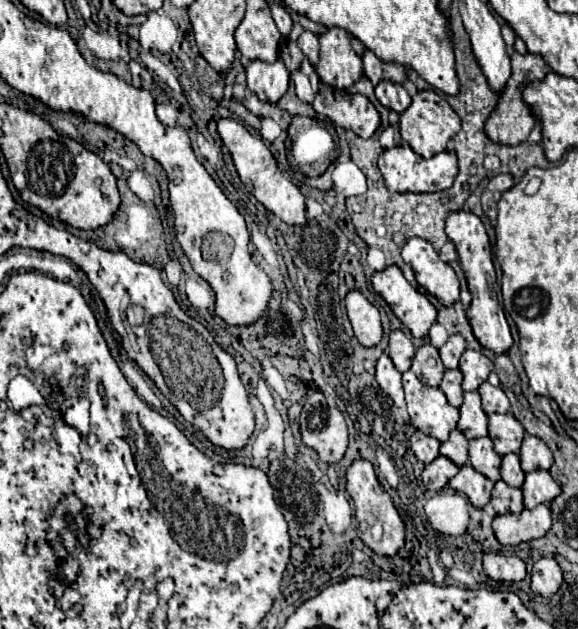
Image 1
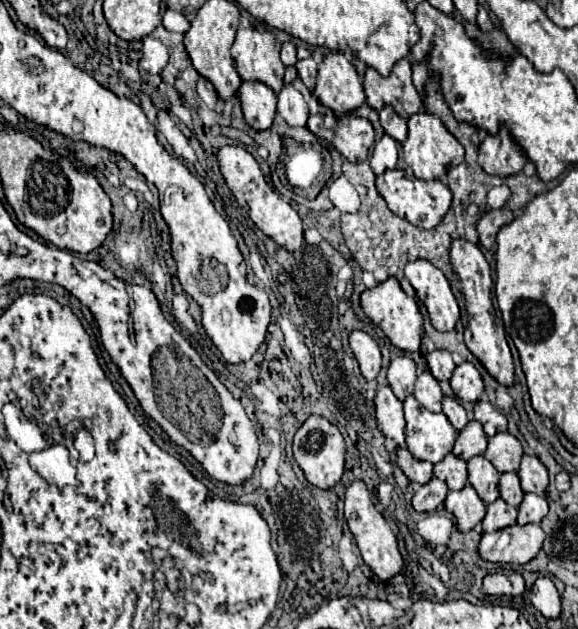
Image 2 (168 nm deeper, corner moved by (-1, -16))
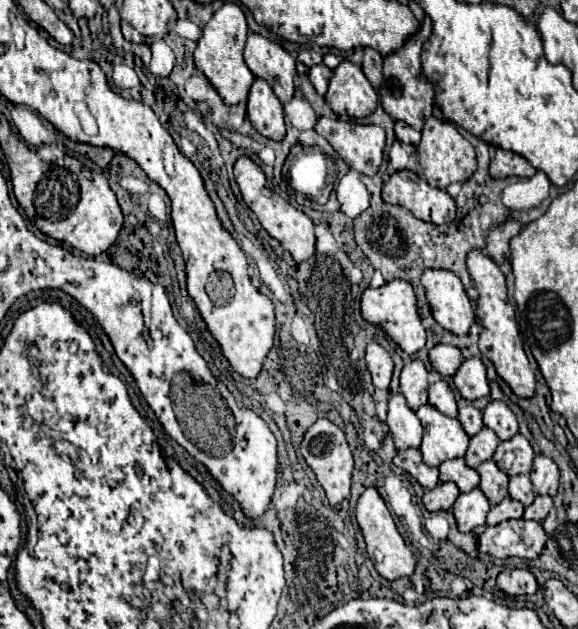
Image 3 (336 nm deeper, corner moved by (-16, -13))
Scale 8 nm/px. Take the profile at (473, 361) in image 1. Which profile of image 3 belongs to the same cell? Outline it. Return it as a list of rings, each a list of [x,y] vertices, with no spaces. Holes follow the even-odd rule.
[[[478,357],[468,359],[458,367],[458,371],[454,375],[454,385],[466,401],[474,401],[474,399],[490,395],[486,367],[482,365],[482,361]]]

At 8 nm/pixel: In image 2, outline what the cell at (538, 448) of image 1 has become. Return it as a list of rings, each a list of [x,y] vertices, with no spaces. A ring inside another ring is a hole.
[[[523,456],[521,468],[519,468],[519,480],[523,492],[535,492],[535,494],[545,494],[547,490],[547,468],[537,456]]]

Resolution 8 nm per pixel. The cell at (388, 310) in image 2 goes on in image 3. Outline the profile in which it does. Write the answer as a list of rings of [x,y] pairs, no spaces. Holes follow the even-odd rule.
[[[390,281],[378,289],[368,287],[362,293],[360,313],[362,313],[364,321],[378,325],[408,355],[420,351],[426,343],[426,331],[420,323],[420,315],[418,315],[418,307],[416,307],[416,295],[412,291],[412,285],[408,285],[408,281]]]

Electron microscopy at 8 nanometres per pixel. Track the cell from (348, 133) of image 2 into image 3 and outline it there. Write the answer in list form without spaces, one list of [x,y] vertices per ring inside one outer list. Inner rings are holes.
[[[320,117],[314,131],[334,147],[350,169],[368,177],[378,173],[386,141],[382,127]]]

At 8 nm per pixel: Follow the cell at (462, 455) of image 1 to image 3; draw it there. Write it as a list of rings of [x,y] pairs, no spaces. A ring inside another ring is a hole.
[[[462,457],[444,461],[438,467],[438,471],[440,471],[440,481],[442,483],[446,483],[446,481],[456,483],[460,493],[470,493],[474,487],[478,487],[478,481],[480,481],[478,473],[474,469],[470,469]]]

